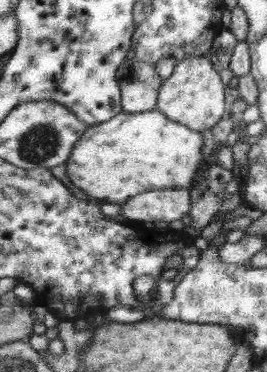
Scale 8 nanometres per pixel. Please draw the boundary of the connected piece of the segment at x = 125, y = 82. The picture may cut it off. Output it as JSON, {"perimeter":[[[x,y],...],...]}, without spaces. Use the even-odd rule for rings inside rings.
{"perimeter":[[[133,55],[123,61],[117,77],[122,89],[123,112],[141,113],[158,109],[159,92],[167,81],[167,77],[159,73],[159,65],[141,62]]]}

